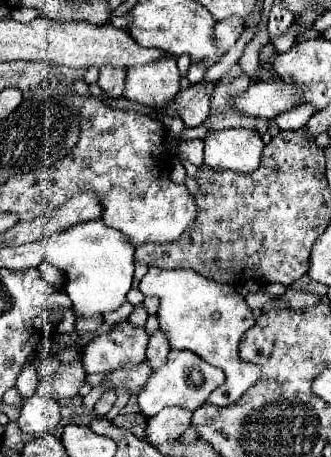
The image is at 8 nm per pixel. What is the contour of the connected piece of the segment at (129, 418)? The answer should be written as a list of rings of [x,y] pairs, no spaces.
[[[142,412],[138,414],[126,414],[126,416],[116,416],[116,420],[112,422],[114,426],[120,426],[120,428],[128,428],[132,430],[138,438],[144,438],[144,430],[146,430],[146,418]]]

